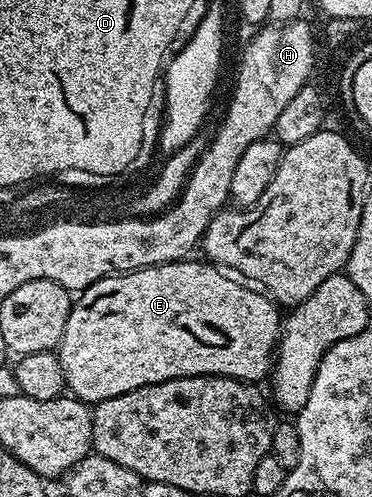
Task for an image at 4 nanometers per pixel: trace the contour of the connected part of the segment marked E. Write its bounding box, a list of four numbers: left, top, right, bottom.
[56,260,284,404]

